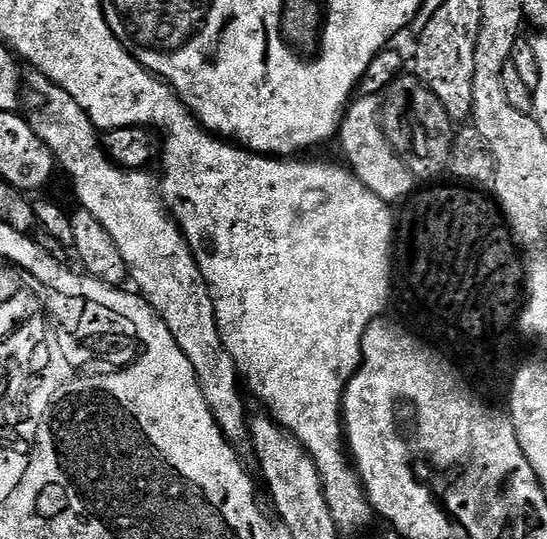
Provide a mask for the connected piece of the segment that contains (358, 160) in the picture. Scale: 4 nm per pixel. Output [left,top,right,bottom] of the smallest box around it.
[339,96,415,202]

